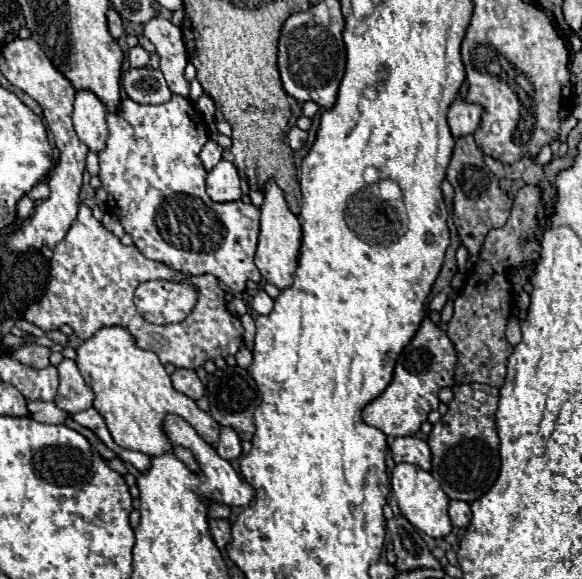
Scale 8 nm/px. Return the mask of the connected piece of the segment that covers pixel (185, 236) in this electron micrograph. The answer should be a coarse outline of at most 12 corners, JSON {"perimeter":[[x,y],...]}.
{"perimeter":[[201,112],[107,114],[99,180],[141,254],[235,292],[259,210],[207,196]]}

